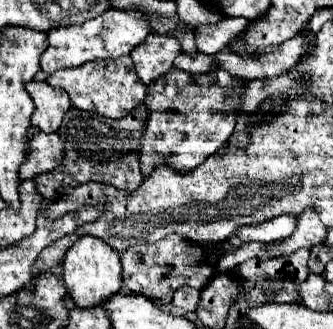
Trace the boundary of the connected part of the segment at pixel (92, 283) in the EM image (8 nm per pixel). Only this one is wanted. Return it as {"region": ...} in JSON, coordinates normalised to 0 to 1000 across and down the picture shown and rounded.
{"region":[[[255,711],[201,760],[189,790],[189,845],[195,845],[201,888],[219,900],[237,936],[291,930],[303,924],[303,912],[321,912],[339,888],[357,888],[363,875],[357,772],[345,754],[333,754],[309,729]]]}

